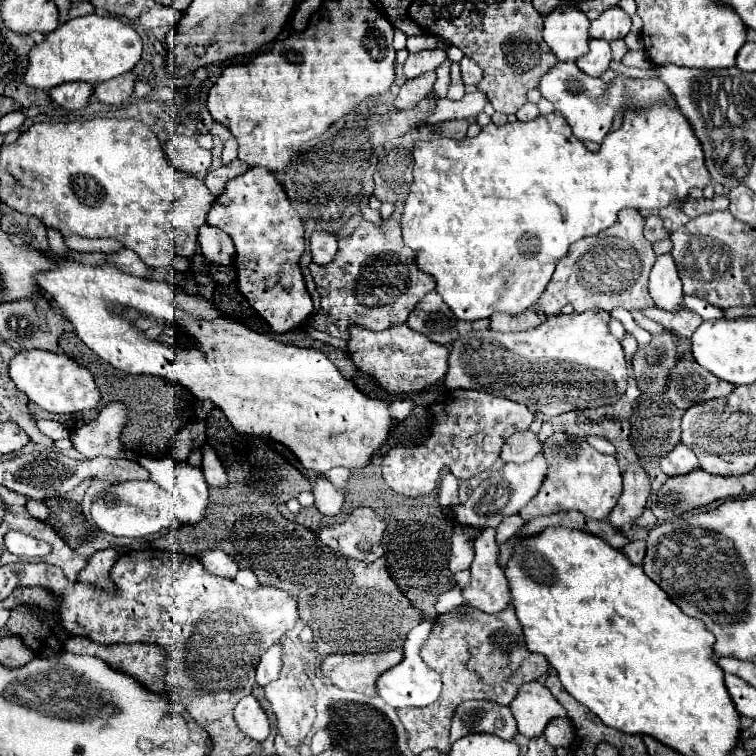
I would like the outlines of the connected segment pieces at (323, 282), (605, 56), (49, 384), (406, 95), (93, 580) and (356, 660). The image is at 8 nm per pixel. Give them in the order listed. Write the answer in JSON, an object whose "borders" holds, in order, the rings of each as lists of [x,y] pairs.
{"borders":[[[[396,202],[394,214],[388,220],[384,220],[382,226],[374,226],[368,220],[362,220],[360,226],[350,236],[338,238],[338,252],[330,264],[318,266],[311,262],[305,267],[312,272],[316,290],[321,297],[321,309],[317,315],[312,316],[311,324],[307,327],[318,328],[318,332],[324,332],[330,338],[334,338],[336,346],[332,347],[339,349],[346,347],[347,330],[352,324],[360,324],[368,330],[384,330],[384,328],[390,328],[392,324],[406,322],[408,314],[426,296],[426,292],[434,290],[434,278],[426,276],[416,268],[414,252],[402,242],[402,234],[400,234],[402,210],[404,210],[404,204]]],[[[590,40],[590,52],[586,56],[582,56],[576,62],[576,66],[584,74],[594,76],[594,78],[600,78],[610,68],[610,62],[612,62],[610,44],[604,42],[604,40]]],[[[22,350],[10,362],[10,378],[14,380],[16,388],[28,396],[30,402],[48,412],[70,414],[78,410],[92,410],[100,402],[100,392],[90,370],[68,360],[68,356],[64,354],[46,350]]],[[[426,72],[418,78],[412,78],[408,80],[402,88],[400,88],[400,94],[394,102],[394,106],[398,110],[408,110],[408,108],[414,108],[420,100],[424,100],[430,92],[432,92],[432,86],[436,82],[436,72]]],[[[98,550],[88,558],[88,566],[78,574],[78,580],[84,584],[96,584],[96,588],[112,588],[110,580],[110,568],[120,556],[118,550]]],[[[402,650],[378,654],[330,654],[322,662],[322,672],[340,690],[376,694],[376,680],[404,656]]]]}

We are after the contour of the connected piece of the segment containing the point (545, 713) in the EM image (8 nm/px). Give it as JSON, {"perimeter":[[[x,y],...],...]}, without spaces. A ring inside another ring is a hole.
{"perimeter":[[[540,682],[524,684],[518,696],[512,700],[510,708],[518,722],[518,732],[530,740],[536,740],[538,736],[542,736],[550,720],[566,718],[564,706]]]}

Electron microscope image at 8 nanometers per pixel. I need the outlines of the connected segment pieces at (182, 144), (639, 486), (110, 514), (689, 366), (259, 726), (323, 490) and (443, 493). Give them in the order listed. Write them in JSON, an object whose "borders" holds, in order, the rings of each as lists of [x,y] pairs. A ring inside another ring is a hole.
{"borders":[[[[176,134],[166,142],[166,154],[168,154],[170,164],[176,170],[188,172],[194,176],[204,174],[212,162],[210,150],[200,148],[196,138],[182,136],[182,134]]],[[[630,464],[624,470],[622,478],[624,478],[624,492],[608,518],[608,522],[616,530],[632,526],[634,520],[642,514],[646,500],[650,496],[650,480],[648,474],[640,468],[640,464]]],[[[130,480],[120,482],[104,488],[90,504],[90,516],[102,532],[112,536],[126,536],[126,538],[140,538],[148,534],[156,534],[162,528],[172,526],[174,518],[168,508],[166,492],[152,480]]],[[[680,360],[668,380],[666,398],[678,408],[686,410],[692,404],[702,404],[712,398],[728,396],[736,386],[724,380],[716,380],[710,372],[704,372],[694,360]]],[[[246,696],[238,702],[234,710],[234,718],[238,722],[238,728],[256,742],[266,740],[266,736],[270,734],[268,716],[254,696]]],[[[322,474],[318,476],[312,494],[314,494],[315,507],[326,516],[336,516],[344,504],[344,494],[336,490]]],[[[446,474],[440,482],[440,504],[444,506],[456,506],[458,504],[458,478],[452,474]]]]}

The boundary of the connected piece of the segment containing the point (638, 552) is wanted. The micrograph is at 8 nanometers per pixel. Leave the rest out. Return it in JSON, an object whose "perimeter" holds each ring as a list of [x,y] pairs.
{"perimeter":[[[646,540],[630,542],[622,552],[626,554],[626,558],[628,558],[632,564],[642,564],[642,560],[644,560],[644,552],[646,552]]]}

